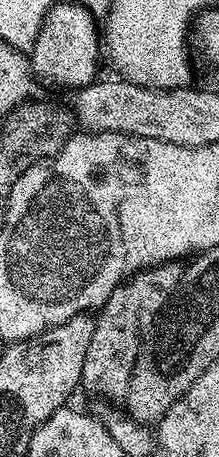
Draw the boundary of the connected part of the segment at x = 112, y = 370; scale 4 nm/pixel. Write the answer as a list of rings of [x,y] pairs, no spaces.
[[[180,262],[160,263],[157,267],[143,267],[107,297],[105,304],[96,312],[95,334],[87,348],[87,361],[83,361],[81,382],[87,388],[106,395],[109,399],[124,401],[129,392],[133,366],[143,350],[141,338],[149,326],[158,322],[173,292],[181,283],[183,267]]]

